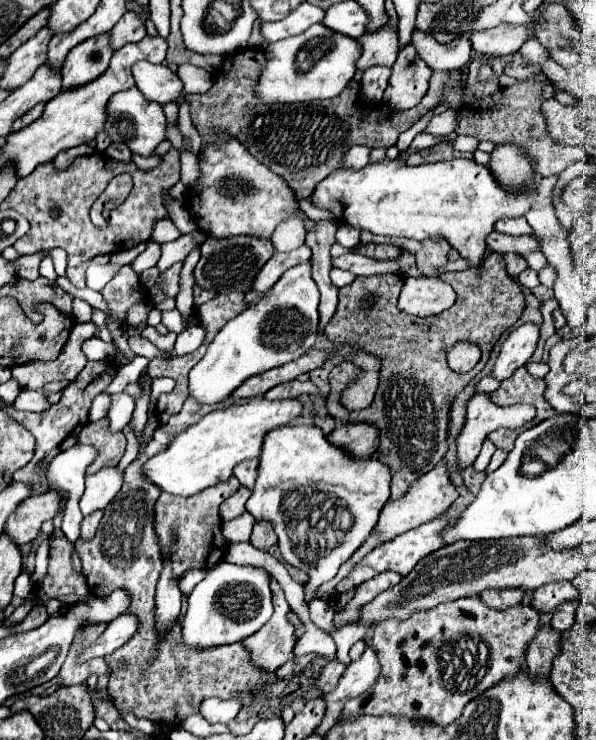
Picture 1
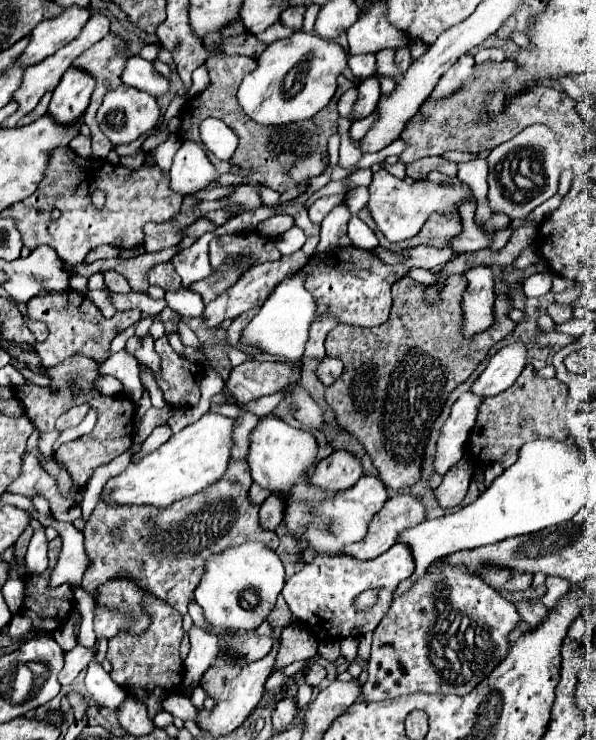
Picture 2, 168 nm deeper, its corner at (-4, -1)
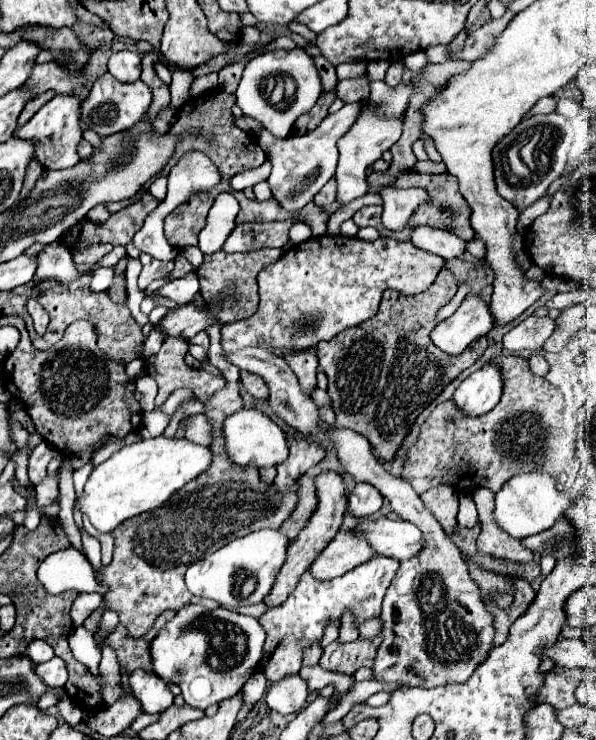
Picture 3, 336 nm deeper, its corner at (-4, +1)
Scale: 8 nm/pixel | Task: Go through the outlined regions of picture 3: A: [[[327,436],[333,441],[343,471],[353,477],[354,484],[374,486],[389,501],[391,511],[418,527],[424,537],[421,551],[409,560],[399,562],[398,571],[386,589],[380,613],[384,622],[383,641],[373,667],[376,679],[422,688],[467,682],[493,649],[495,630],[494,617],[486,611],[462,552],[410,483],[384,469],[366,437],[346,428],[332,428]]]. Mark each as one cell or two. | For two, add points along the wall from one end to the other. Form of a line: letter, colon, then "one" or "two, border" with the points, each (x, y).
A: one

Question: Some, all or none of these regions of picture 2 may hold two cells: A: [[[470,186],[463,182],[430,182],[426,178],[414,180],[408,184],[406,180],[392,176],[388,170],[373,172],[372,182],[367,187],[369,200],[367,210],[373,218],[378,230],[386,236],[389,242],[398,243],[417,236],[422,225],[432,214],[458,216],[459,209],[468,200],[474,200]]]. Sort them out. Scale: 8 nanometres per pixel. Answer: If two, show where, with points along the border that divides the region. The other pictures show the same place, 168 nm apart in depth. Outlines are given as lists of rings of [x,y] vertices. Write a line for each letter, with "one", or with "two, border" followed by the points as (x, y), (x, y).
A: one

